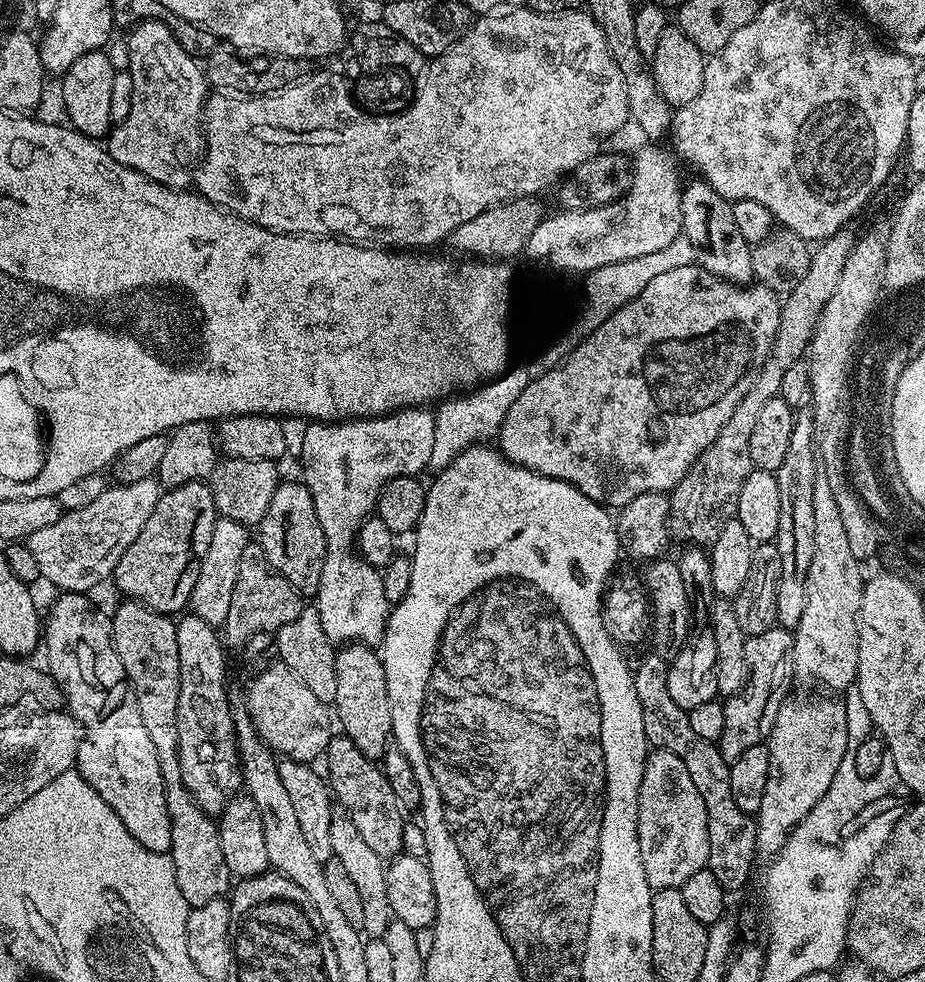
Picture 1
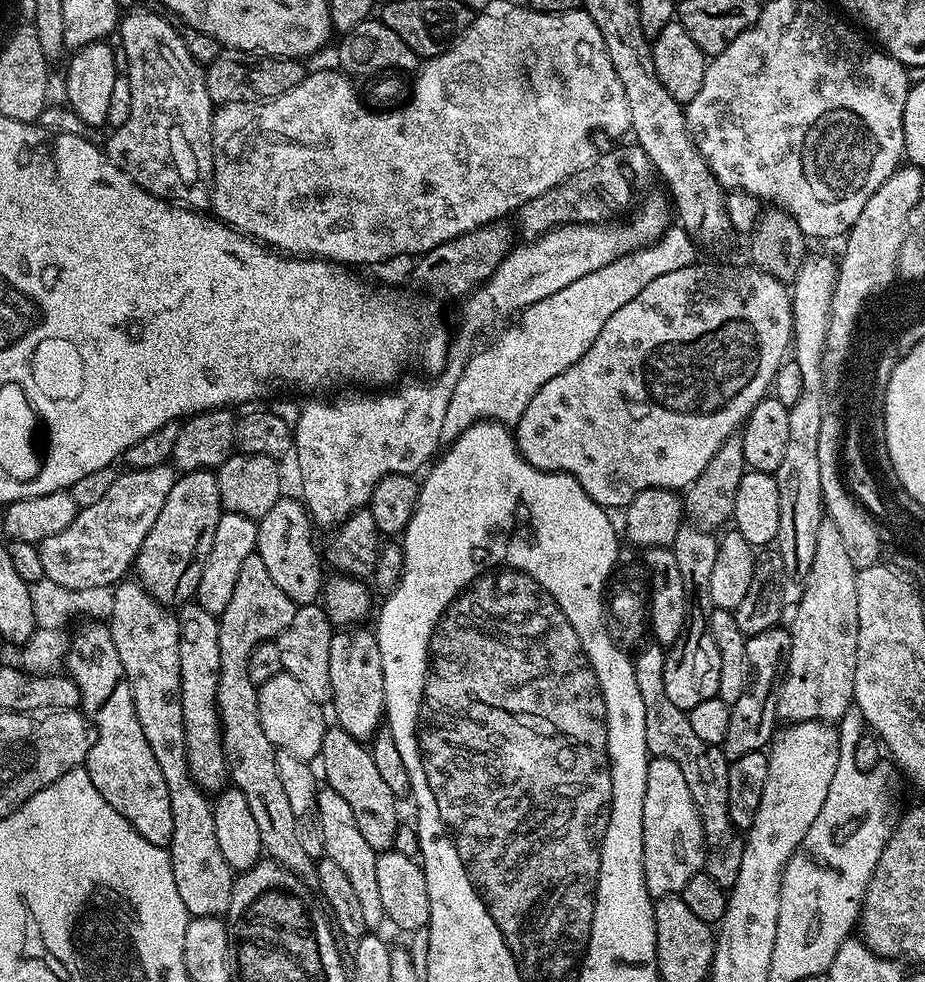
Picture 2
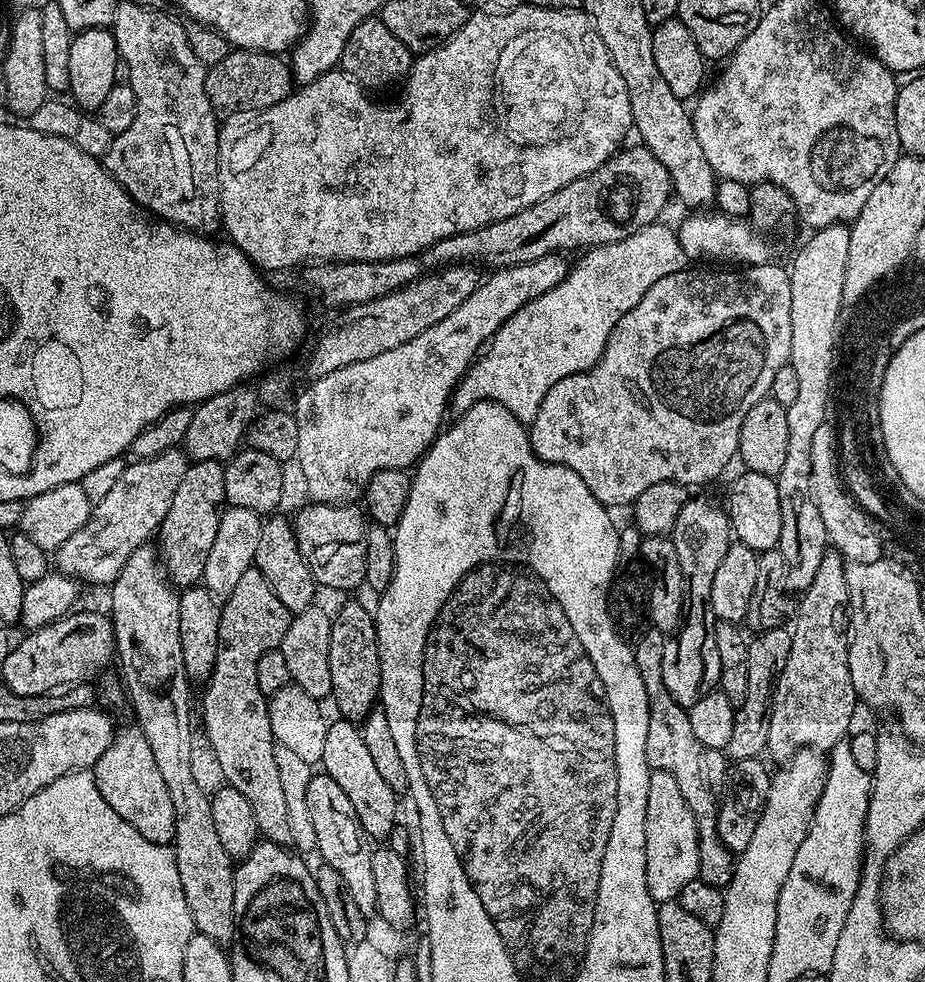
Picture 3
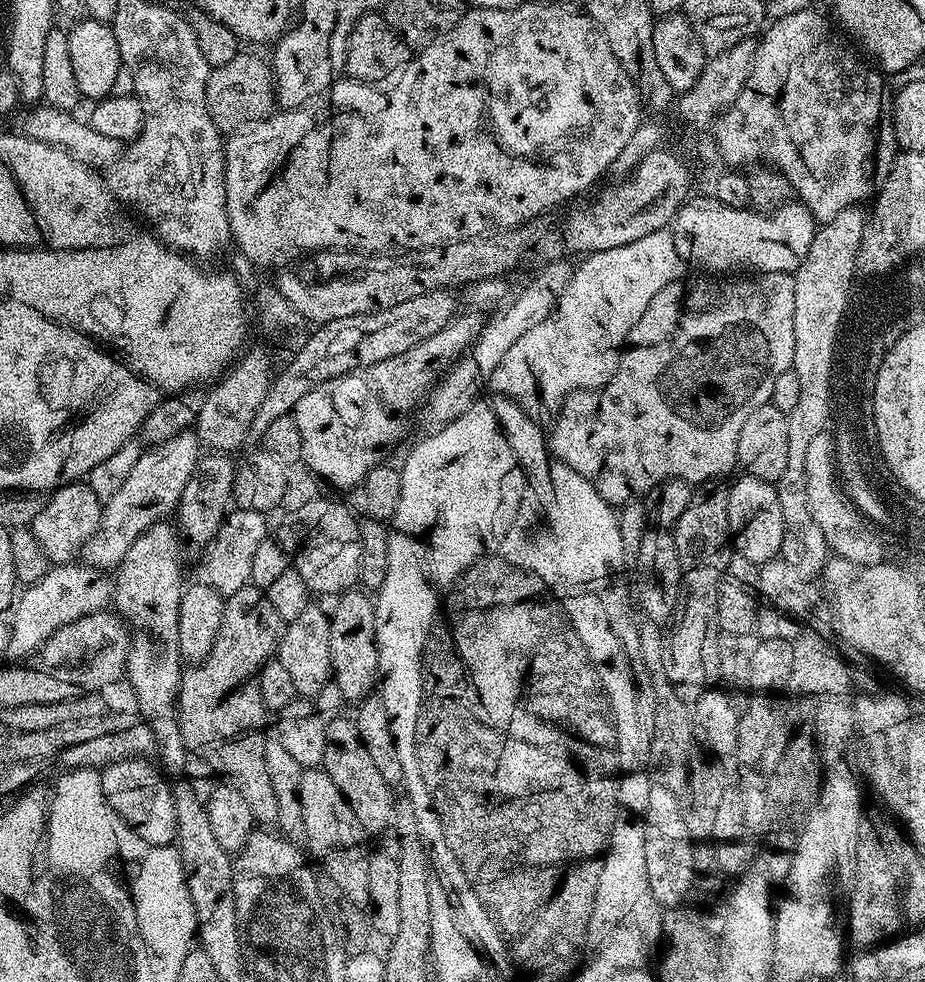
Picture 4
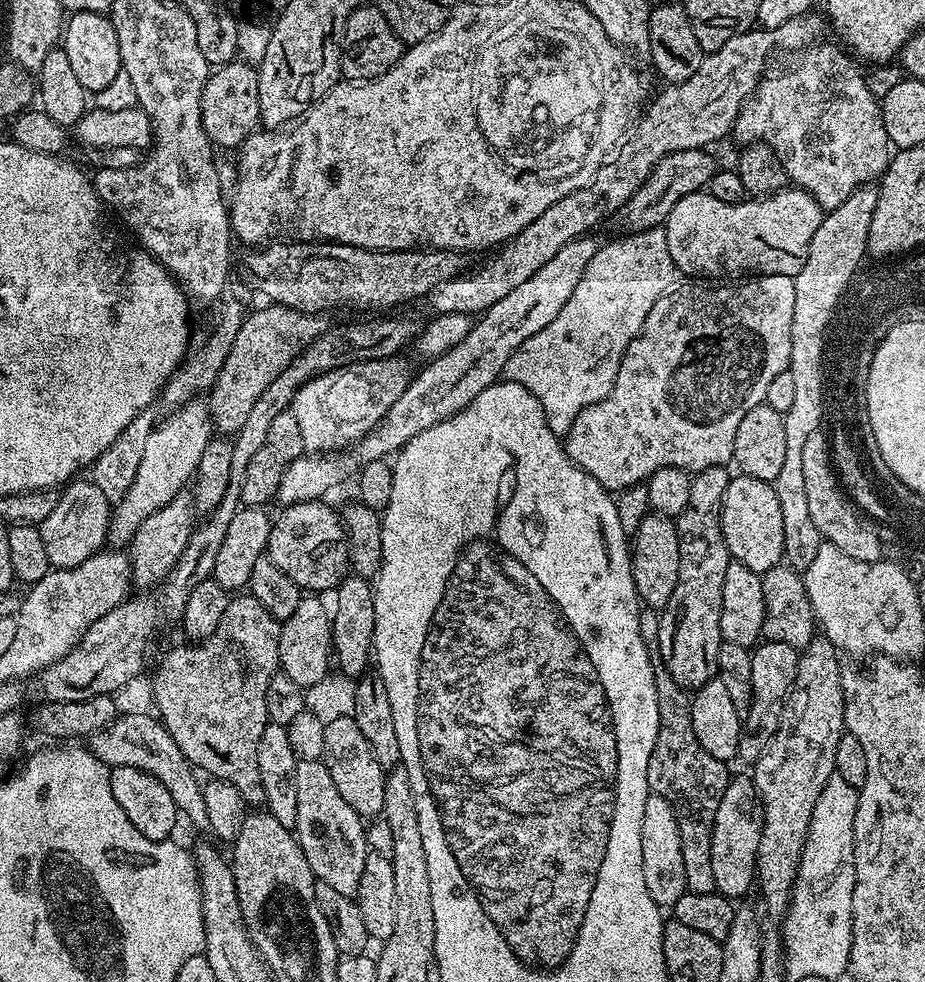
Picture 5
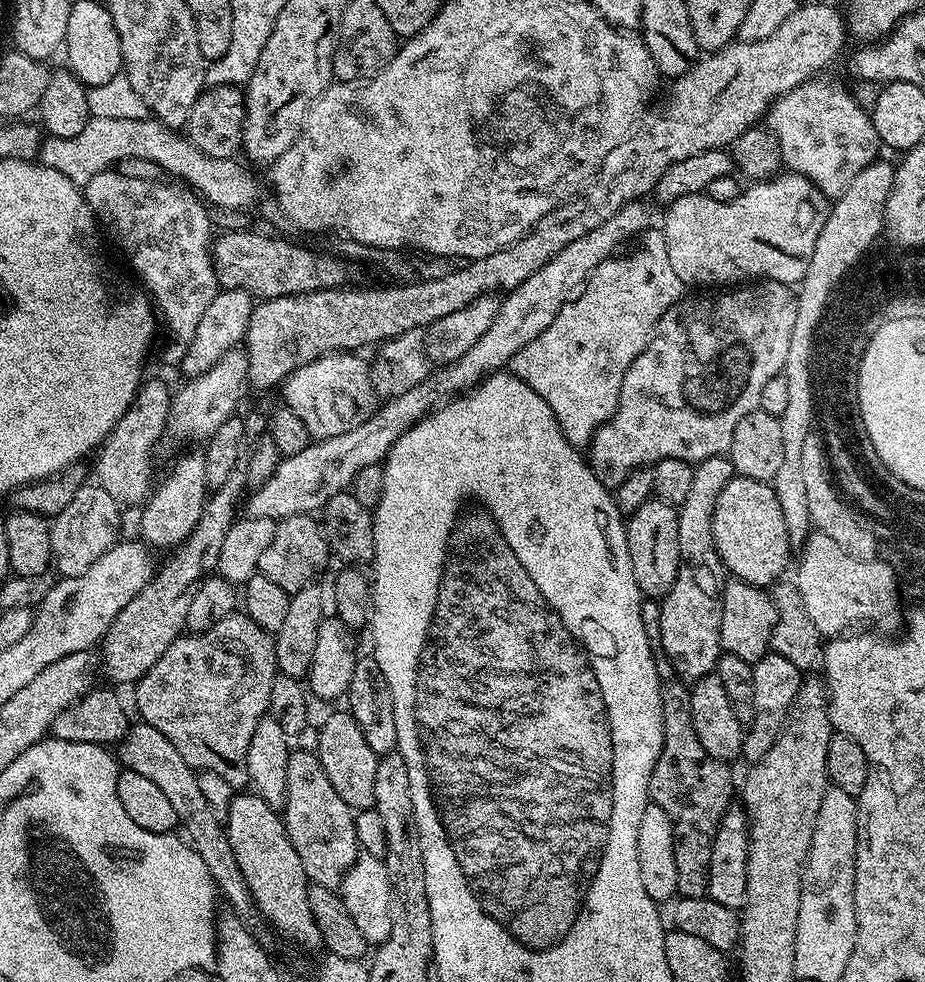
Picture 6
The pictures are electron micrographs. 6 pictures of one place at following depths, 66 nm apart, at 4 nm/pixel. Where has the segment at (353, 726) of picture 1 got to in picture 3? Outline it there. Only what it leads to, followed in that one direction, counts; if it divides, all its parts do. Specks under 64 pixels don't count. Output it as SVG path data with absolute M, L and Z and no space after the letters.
M356 600L346 601L332 616L332 629L330 630L330 686L332 687L331 703L336 703L336 708L340 711L337 713L345 720L351 720L353 722L363 721L368 711L371 710L371 708L377 707L380 694L380 643L376 637L376 618L370 611L370 608L367 608L364 604L359 604Z

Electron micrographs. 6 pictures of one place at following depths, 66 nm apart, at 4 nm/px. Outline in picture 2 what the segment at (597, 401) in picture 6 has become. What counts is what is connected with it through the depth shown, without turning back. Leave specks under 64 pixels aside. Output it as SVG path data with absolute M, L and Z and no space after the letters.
M658 240L648 244L645 248L634 250L602 270L594 270L594 274L586 274L586 278L578 278L578 282L570 282L570 286L558 290L558 294L550 294L550 298L542 298L542 302L534 302L534 306L525 308L515 317L516 324L509 323L504 333L493 342L489 348L473 351L468 357L466 366L462 370L462 378L458 378L458 386L454 386L454 394L450 394L450 402L446 402L446 415L442 422L441 441L457 440L467 428L479 424L481 420L490 420L505 426L515 426L522 418L526 406L530 406L530 398L550 382L550 378L558 378L562 370L574 366L590 346L594 346L594 338L598 338L602 326L614 313L626 306L630 298L650 286L654 278L662 278L662 274L670 274L668 268L668 252L658 252Z

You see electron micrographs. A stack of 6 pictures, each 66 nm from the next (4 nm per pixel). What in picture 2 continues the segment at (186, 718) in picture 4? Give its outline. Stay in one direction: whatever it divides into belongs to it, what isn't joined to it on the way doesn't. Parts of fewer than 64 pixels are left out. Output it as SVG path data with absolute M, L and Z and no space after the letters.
M253 554L242 561L238 570L238 582L226 610L218 614L218 654L220 655L220 677L216 705L220 711L220 729L224 753L228 763L231 783L246 798L254 814L258 834L262 834L262 846L267 859L275 860L290 870L309 886L316 883L316 866L306 854L298 838L298 822L294 822L294 810L286 798L286 789L278 778L277 747L267 738L259 720L258 686L250 682L250 654L254 646L267 640L275 640L286 626L290 626L298 605L270 578L262 558Z

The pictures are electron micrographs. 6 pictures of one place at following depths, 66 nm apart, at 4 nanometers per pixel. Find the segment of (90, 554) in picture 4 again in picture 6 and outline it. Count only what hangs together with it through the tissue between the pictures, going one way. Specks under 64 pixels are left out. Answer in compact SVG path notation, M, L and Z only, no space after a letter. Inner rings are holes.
M243 347L231 348L210 370L201 376L193 376L183 381L180 389L175 389L168 421L164 427L164 440L172 448L183 449L192 446L195 440L206 442L222 426L222 422L237 415L236 407L244 396L244 391L250 388L248 383L248 353ZM183 444L188 444L184 445Z

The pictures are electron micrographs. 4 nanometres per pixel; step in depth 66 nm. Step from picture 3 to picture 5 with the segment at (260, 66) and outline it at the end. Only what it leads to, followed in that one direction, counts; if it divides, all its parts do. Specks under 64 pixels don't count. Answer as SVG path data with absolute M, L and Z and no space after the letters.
M251 63L224 64L209 75L202 90L202 126L217 149L239 149L261 123L258 71Z

